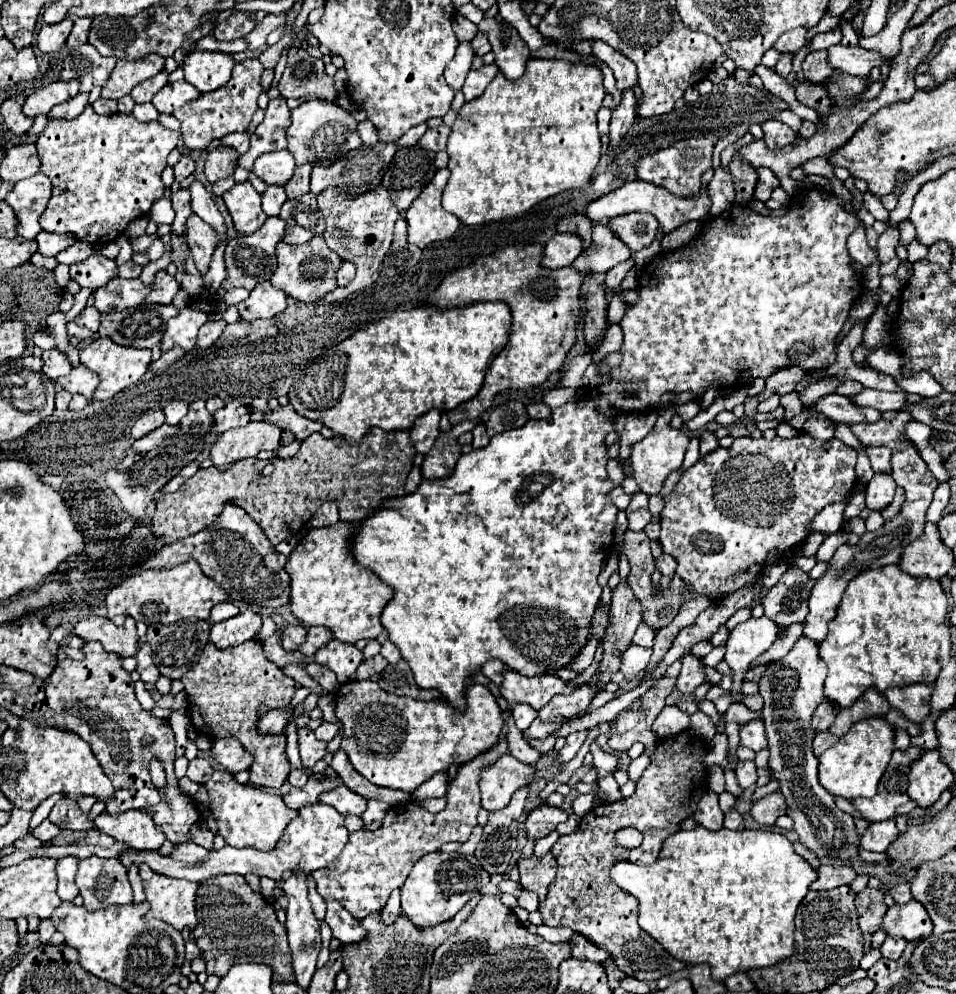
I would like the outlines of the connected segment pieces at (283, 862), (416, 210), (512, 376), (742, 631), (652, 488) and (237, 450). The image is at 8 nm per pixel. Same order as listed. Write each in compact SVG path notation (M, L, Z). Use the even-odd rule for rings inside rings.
M314 802L308 804L304 808L300 808L300 814L296 820L292 820L284 832L284 838L278 842L276 850L268 850L268 852L260 852L260 850L252 850L252 848L232 848L232 846L224 846L222 850L214 850L210 854L210 858L206 858L204 862L194 862L194 864L186 864L186 862L176 862L174 858L164 858L156 852L130 852L130 854L122 854L120 860L124 862L124 866L128 868L132 862L136 864L148 864L152 870L156 870L158 874L166 874L172 878L186 878L186 880L194 880L194 882L204 882L212 876L218 874L256 874L256 876L268 876L272 880L282 878L284 872L288 870L300 870L304 874L312 874L312 870L324 868L330 862L334 862L344 844L348 842L348 830L344 826L344 814L332 810L332 806L324 806L322 802Z
M448 168L438 170L432 182L420 192L416 202L412 202L412 206L404 212L404 218L408 220L408 242L420 248L436 240L446 240L460 228L460 220L454 214L442 210L440 204L448 176Z
M524 244L524 246L506 246L494 254L490 254L488 258L484 258L484 262L480 266L468 266L462 268L458 272L452 272L450 276L446 276L442 280L442 284L426 298L426 304L436 304L440 308L450 308L450 306L466 306L472 302L484 302L484 300L504 300L508 302L510 310L512 310L512 334L510 334L510 348L504 348L494 362L488 368L486 374L486 382L482 386L482 390L468 402L460 404L458 408L454 408L452 412L446 412L450 424L458 424L462 422L462 414L468 420L476 420L480 418L494 402L494 396L502 390L508 388L532 388L532 386L540 386L546 382L546 378L552 372L562 370L566 354L570 352L570 348L576 344L576 326L578 326L578 312L580 312L580 286L584 284L584 272L574 270L572 266L564 266L564 268L544 268L540 264L544 256L544 246L542 244Z
M766 616L750 618L742 624L738 624L730 632L724 660L728 662L728 666L733 672L733 683L728 696L713 701L720 713L724 713L734 703L735 697L742 693L741 683L746 670L750 668L750 662L754 658L758 658L762 652L766 652L774 644L776 636L778 636L778 628Z
M668 406L664 410L661 410L658 413L654 428L650 430L650 434L644 440L632 444L632 448L630 448L628 462L630 462L632 472L634 472L632 478L638 482L640 490L646 492L646 494L658 494L660 488L662 488L662 482L666 480L666 476L672 470L676 470L676 468L682 466L682 460L684 460L684 454L686 454L690 438L684 432L680 432L680 430L676 430L676 428L672 428L668 424L674 414L675 408L673 406Z
M248 422L242 428L224 432L212 446L214 466L224 468L228 462L256 456L260 450L276 450L282 430L268 422Z

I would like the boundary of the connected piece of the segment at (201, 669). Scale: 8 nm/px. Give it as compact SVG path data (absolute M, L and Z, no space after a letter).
M248 640L240 646L218 650L212 642L204 646L200 662L190 668L180 680L188 694L188 712L196 732L206 734L210 740L238 738L240 744L252 754L254 762L250 766L250 782L266 788L280 788L290 772L290 762L286 756L286 736L284 734L260 734L258 732L258 708L280 708L290 704L296 682L282 674L282 670L270 662L262 652L262 642Z

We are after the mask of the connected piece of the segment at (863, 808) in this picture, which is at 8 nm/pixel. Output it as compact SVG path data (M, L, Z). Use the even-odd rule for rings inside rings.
M910 746L908 750L894 750L888 770L878 784L878 794L868 800L864 798L852 800L854 808L860 812L860 816L866 822L880 822L894 818L896 808L910 800L906 794L908 772L910 772L910 764L920 756L920 752L922 750L916 746Z

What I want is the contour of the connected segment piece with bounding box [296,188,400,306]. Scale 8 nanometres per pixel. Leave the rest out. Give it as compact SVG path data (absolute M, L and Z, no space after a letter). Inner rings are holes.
M374 188L354 200L346 198L346 194L342 190L324 190L324 194L318 194L316 200L318 200L318 208L326 220L324 238L326 238L328 248L334 250L342 260L352 262L356 266L356 278L346 286L338 286L328 296L320 298L312 304L296 302L296 306L320 306L320 304L342 302L346 296L351 296L362 291L362 288L374 284L380 274L382 260L392 242L394 222L400 218L400 212L392 204L392 200L384 188Z

